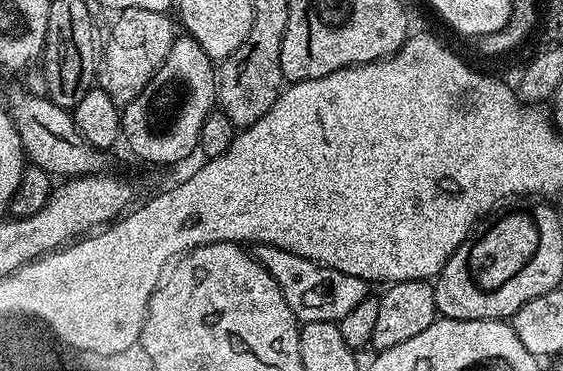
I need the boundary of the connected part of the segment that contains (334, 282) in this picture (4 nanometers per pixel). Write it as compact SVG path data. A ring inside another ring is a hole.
M258 245L255 257L267 268L267 272L271 272L291 312L302 323L340 323L341 318L347 316L347 312L351 312L351 308L359 308L359 304L363 304L363 300L370 297L371 286L365 279L321 266L318 262L312 262L303 256L295 256L286 250Z

